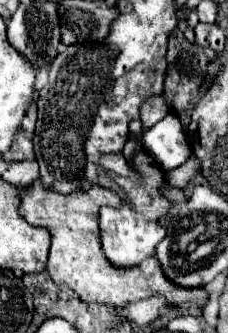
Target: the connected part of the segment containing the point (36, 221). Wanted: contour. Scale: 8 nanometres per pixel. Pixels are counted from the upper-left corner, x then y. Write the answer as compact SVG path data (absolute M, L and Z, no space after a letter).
M36 180L32 190L20 192L20 198L20 214L32 226L46 228L52 234L52 246L46 268L50 278L58 286L68 286L70 290L74 290L82 298L82 302L98 302L110 308L124 308L130 302L152 296L166 298L170 306L180 306L188 302L202 308L208 302L210 294L206 288L184 288L166 278L158 258L146 258L132 268L114 268L108 262L102 252L98 216L102 206L122 206L122 198L116 192L106 190L102 186L90 186L86 194L70 194L70 198L66 198L62 194L50 194L50 190L46 190L40 180Z

